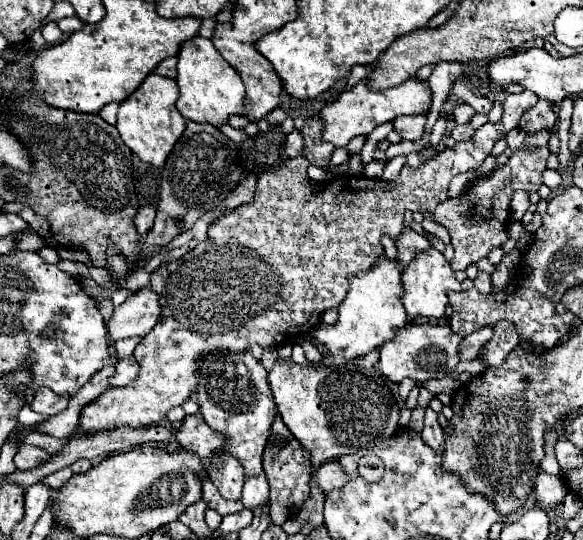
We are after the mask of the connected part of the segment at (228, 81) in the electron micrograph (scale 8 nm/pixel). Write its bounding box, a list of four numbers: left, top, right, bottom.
[177,36,245,126]

